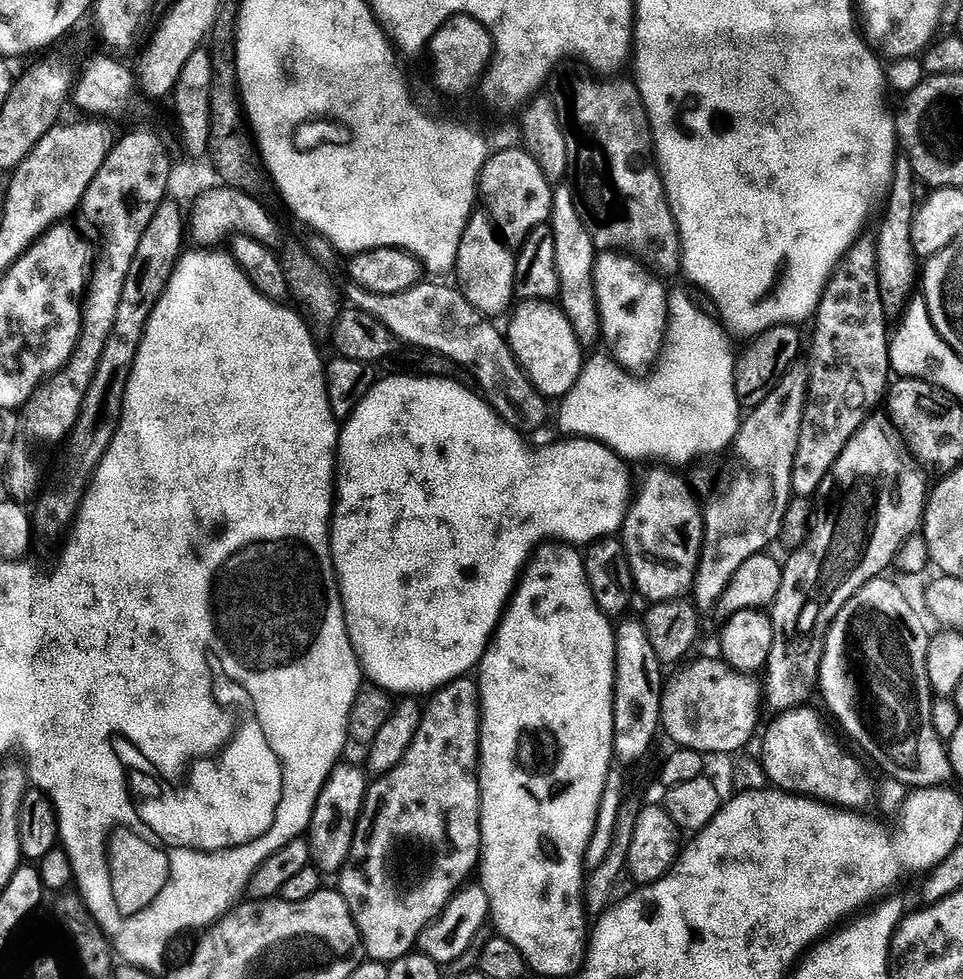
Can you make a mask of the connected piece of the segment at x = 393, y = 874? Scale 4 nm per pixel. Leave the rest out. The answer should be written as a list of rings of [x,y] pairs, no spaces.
[[[461,678],[453,680],[451,684],[439,689],[431,697],[432,700],[423,709],[418,726],[418,734],[414,734],[414,742],[410,750],[406,750],[406,758],[390,774],[379,777],[371,785],[370,799],[364,805],[364,814],[360,817],[352,849],[348,855],[348,861],[338,874],[338,891],[350,906],[350,914],[360,931],[360,939],[364,941],[364,951],[373,961],[391,962],[409,955],[417,947],[417,940],[423,934],[424,929],[433,920],[442,915],[445,908],[458,892],[469,883],[468,875],[477,871],[480,862],[480,697],[478,684],[475,679]]]

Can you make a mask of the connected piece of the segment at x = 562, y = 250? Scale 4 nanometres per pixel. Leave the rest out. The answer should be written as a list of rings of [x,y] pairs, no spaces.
[[[560,186],[552,193],[552,214],[550,223],[554,234],[554,262],[558,266],[558,282],[560,283],[560,294],[558,307],[564,311],[574,334],[578,338],[581,349],[589,350],[596,343],[601,343],[602,329],[600,326],[600,307],[596,301],[596,258],[598,249],[595,242],[590,238],[590,230],[580,217],[580,209],[576,202],[568,204],[568,198],[574,194],[571,187]]]

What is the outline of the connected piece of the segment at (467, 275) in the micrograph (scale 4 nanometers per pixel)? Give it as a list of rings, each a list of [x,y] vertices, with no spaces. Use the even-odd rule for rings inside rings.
[[[476,214],[468,221],[458,246],[454,279],[462,295],[489,318],[497,318],[513,307],[516,295],[516,256],[513,249],[504,243],[496,225],[487,215]]]

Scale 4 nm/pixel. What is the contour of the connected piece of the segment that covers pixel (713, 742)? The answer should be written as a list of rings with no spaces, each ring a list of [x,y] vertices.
[[[704,656],[701,660],[696,660],[693,664],[685,663],[683,667],[679,669],[680,673],[676,677],[669,679],[665,683],[663,693],[660,697],[660,723],[662,725],[663,735],[668,735],[673,740],[673,745],[681,748],[689,748],[695,752],[703,752],[705,754],[711,754],[711,752],[736,752],[739,748],[744,748],[752,740],[752,735],[756,732],[756,723],[760,720],[760,704],[762,708],[762,684],[755,675],[747,672],[740,672],[737,668],[732,668],[728,664],[728,661],[723,658],[717,658],[715,660],[712,656]]]

